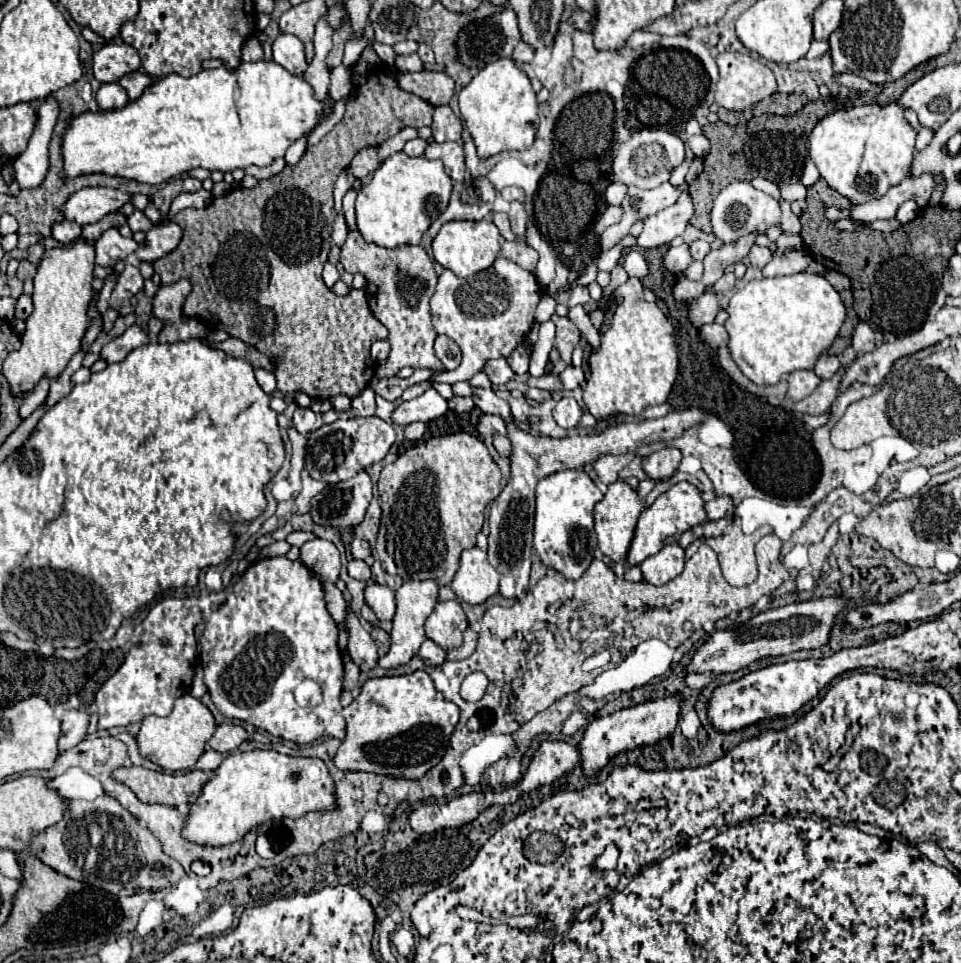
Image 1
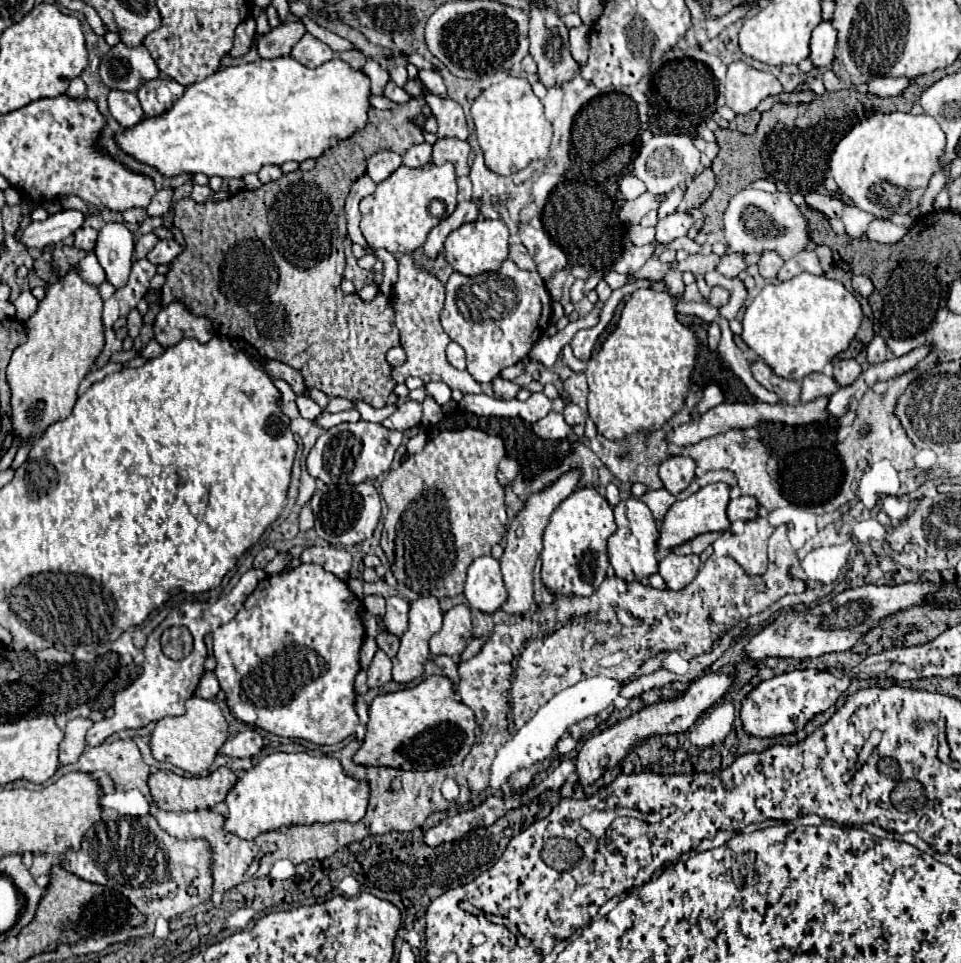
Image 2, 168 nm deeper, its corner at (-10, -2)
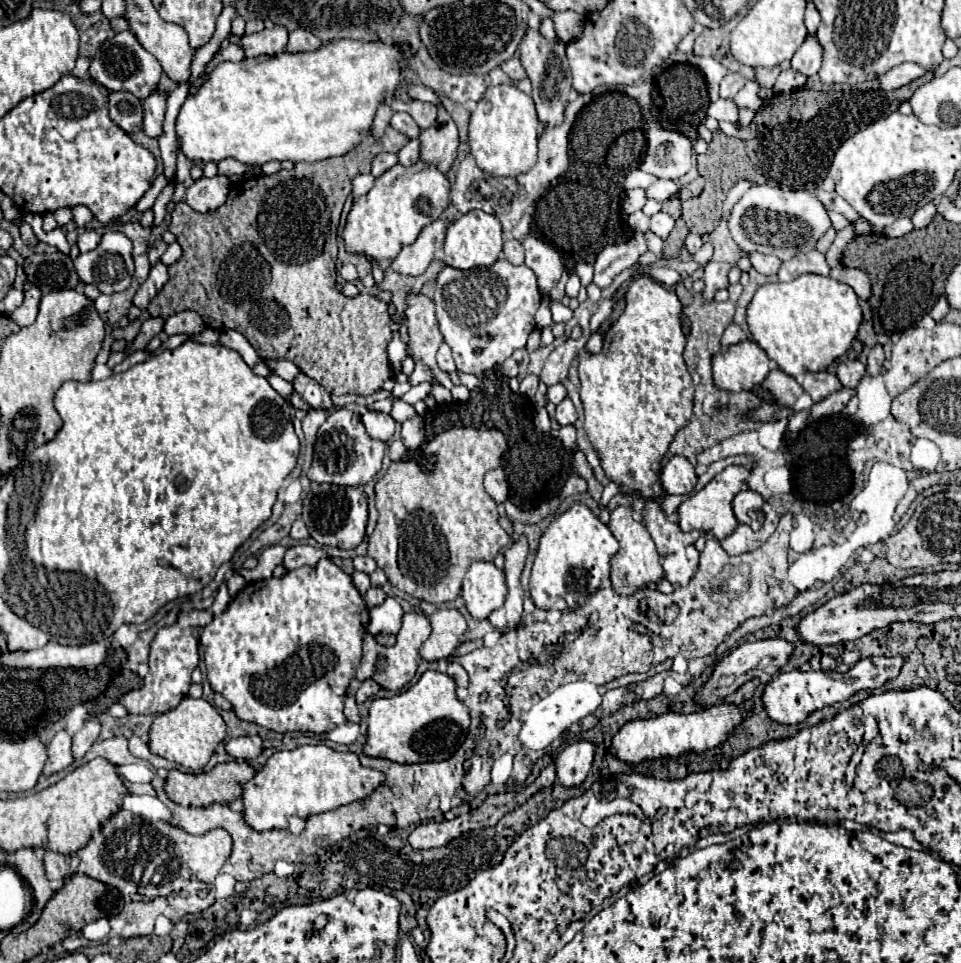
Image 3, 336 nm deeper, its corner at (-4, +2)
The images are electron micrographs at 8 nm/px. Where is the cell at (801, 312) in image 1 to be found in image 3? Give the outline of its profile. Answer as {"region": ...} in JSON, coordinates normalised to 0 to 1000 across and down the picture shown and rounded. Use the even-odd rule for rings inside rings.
{"region":[[[835,285],[824,293],[795,295],[787,301],[776,322],[783,353],[824,393],[837,386],[860,384],[872,370],[880,368],[897,334],[893,307],[868,289]]]}

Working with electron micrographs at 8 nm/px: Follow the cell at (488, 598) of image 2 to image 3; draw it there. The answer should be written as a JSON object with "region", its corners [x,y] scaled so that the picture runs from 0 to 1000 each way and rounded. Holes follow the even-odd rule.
{"region":[[[491,584],[481,606],[481,621],[491,642],[508,642],[510,636],[524,627],[524,596],[514,588],[514,584]]]}

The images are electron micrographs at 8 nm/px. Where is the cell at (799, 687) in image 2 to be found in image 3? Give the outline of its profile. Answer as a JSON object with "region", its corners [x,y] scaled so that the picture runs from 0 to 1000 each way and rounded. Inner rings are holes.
{"region":[[[907,681],[899,683],[893,690],[889,690],[880,700],[874,698],[814,698],[807,702],[807,706],[801,706],[793,721],[793,733],[799,741],[799,746],[807,752],[816,754],[828,754],[832,752],[841,741],[855,733],[864,733],[870,729],[882,727],[889,719],[899,714],[916,714],[922,706],[932,704],[937,700],[937,694],[941,692],[941,681]]]}

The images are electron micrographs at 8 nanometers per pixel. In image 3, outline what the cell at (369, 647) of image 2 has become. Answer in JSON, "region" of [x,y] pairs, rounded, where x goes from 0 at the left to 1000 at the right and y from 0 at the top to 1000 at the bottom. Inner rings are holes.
{"region":[[[422,636],[420,644],[418,644],[418,652],[414,656],[414,665],[408,672],[399,672],[390,667],[387,658],[381,658],[379,663],[379,677],[377,677],[377,684],[375,694],[370,696],[370,704],[377,708],[381,704],[389,704],[398,714],[404,717],[416,717],[418,712],[422,712],[431,700],[433,694],[437,690],[437,671],[439,667],[447,660],[450,652],[447,652],[447,644],[441,640],[441,636]]]}

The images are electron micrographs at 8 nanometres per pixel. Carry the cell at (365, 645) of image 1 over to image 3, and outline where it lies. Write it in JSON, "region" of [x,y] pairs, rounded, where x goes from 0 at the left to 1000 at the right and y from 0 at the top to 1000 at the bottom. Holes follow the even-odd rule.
{"region":[[[381,704],[377,708],[377,712],[375,712],[375,717],[370,719],[370,729],[377,731],[381,725],[385,725],[387,721],[391,721],[393,717],[395,717],[395,710],[391,706],[387,706],[387,704]]]}

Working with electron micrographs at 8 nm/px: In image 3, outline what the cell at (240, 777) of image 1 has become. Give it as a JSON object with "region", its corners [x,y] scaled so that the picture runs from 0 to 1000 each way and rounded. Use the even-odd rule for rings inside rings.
{"region":[[[310,775],[300,781],[285,781],[273,800],[266,802],[262,810],[252,816],[254,854],[264,862],[300,860],[300,849],[323,849],[327,845],[343,843],[348,839],[360,837],[364,833],[377,831],[387,825],[389,818],[400,810],[398,802],[379,798],[370,783],[348,781],[345,777],[331,775]]]}

